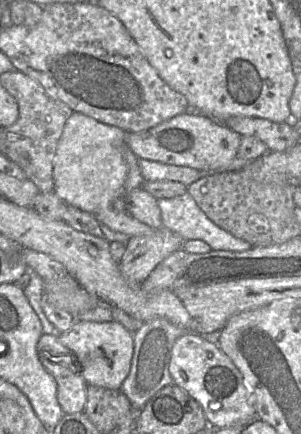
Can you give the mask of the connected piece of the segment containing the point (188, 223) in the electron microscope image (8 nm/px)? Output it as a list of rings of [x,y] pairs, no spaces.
[[[186,192],[174,198],[158,199],[162,227],[179,234],[185,241],[202,240],[212,250],[242,252],[252,246],[217,226]]]

